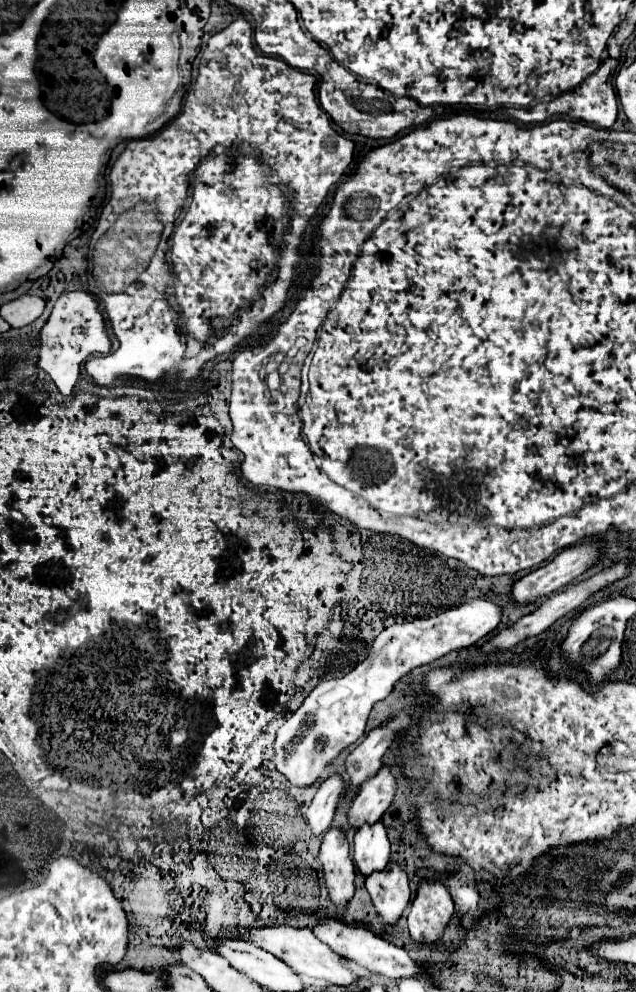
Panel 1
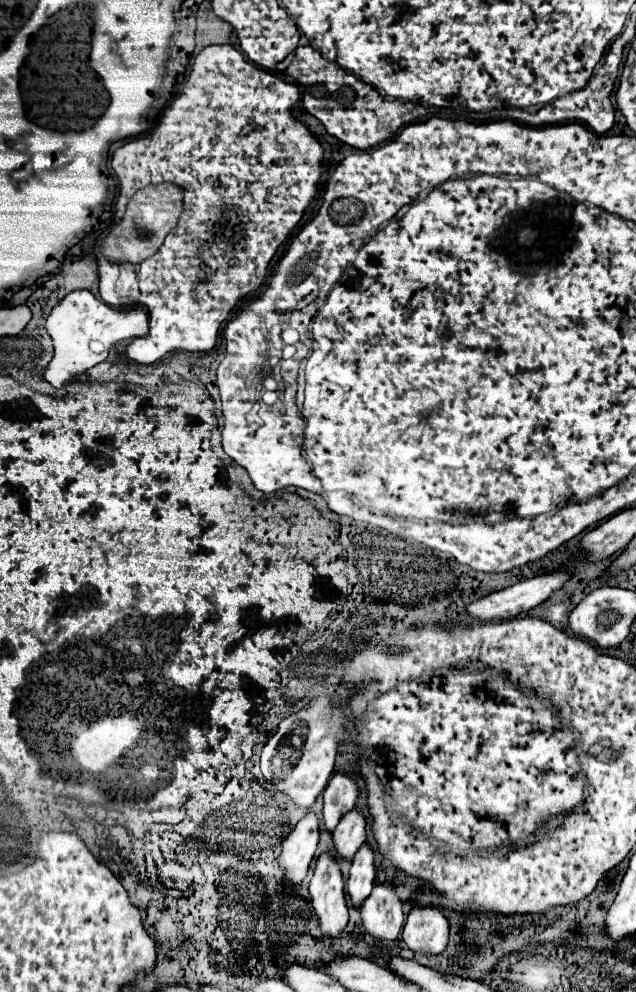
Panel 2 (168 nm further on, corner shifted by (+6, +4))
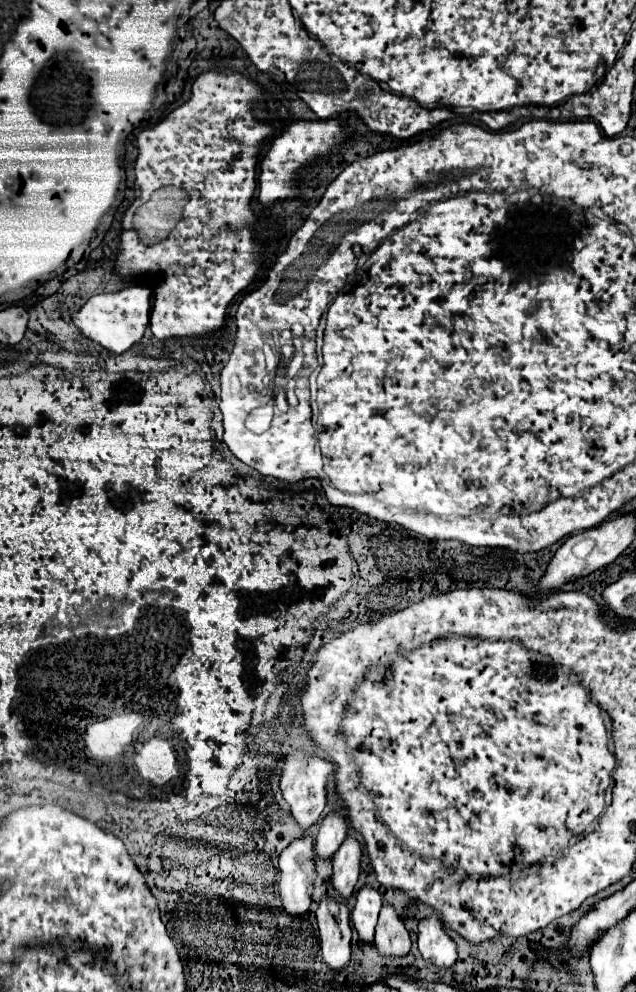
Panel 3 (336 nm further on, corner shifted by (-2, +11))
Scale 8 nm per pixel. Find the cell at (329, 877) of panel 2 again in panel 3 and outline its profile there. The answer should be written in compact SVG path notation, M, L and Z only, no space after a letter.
M325 896L325 898L321 898L315 914L317 914L317 924L319 924L323 960L329 964L329 968L339 970L349 962L349 954L351 954L349 908L345 902Z

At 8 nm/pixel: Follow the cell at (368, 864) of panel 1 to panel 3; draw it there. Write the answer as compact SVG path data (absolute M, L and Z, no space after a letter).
M363 886L361 890L357 890L355 908L351 912L351 922L357 928L363 942L373 940L379 908L381 908L381 894L375 888Z

